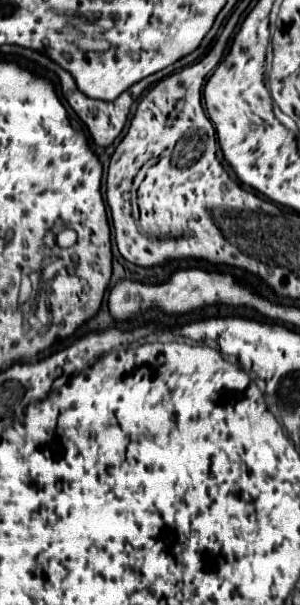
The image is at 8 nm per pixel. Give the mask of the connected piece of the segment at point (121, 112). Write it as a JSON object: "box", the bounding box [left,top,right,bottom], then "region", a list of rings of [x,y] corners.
{"box":[57,69,157,147],"region":[[[59,69],[57,79],[59,79],[59,83],[61,83],[61,93],[63,93],[63,97],[65,97],[67,103],[73,107],[73,111],[79,115],[79,119],[87,125],[87,129],[89,129],[89,133],[91,133],[95,145],[99,145],[99,147],[107,147],[107,145],[111,145],[111,143],[119,137],[119,133],[121,133],[123,127],[125,127],[125,119],[127,119],[127,115],[129,115],[129,109],[131,109],[133,101],[135,101],[151,83],[157,81],[157,79],[147,77],[147,79],[139,81],[139,83],[135,83],[135,87],[131,87],[131,89],[125,91],[123,95],[119,95],[119,99],[115,99],[115,101],[111,101],[111,103],[103,103],[103,101],[87,99],[87,95],[83,95],[83,93],[75,87],[75,81],[71,79],[71,75],[67,75],[67,71]]]}

